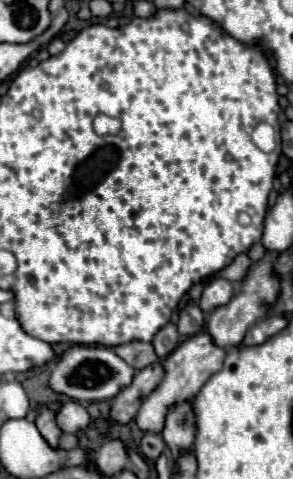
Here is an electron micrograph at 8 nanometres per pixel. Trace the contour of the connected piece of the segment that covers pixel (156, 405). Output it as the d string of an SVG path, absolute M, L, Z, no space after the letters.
M202 332L202 334L196 334L188 340L184 340L172 354L168 354L164 358L164 362L162 362L162 366L164 366L162 384L158 384L158 388L154 388L154 392L150 392L150 396L146 396L146 400L142 400L142 406L136 414L138 428L142 432L154 432L154 434L162 432L168 408L194 398L198 394L198 390L206 384L206 380L214 372L218 372L218 368L222 368L224 356L226 356L226 350L214 346L208 332Z

